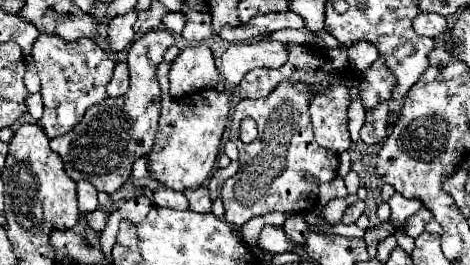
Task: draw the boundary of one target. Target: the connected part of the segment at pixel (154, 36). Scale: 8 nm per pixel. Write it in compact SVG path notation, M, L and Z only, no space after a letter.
M156 29L138 37L130 45L126 59L130 67L128 93L118 99L106 97L100 105L88 109L74 129L50 141L50 149L60 155L70 179L90 181L98 191L112 193L124 181L128 181L132 163L150 153L160 117L160 87L156 81L156 67L162 63L164 51L172 43L174 35L166 29Z

